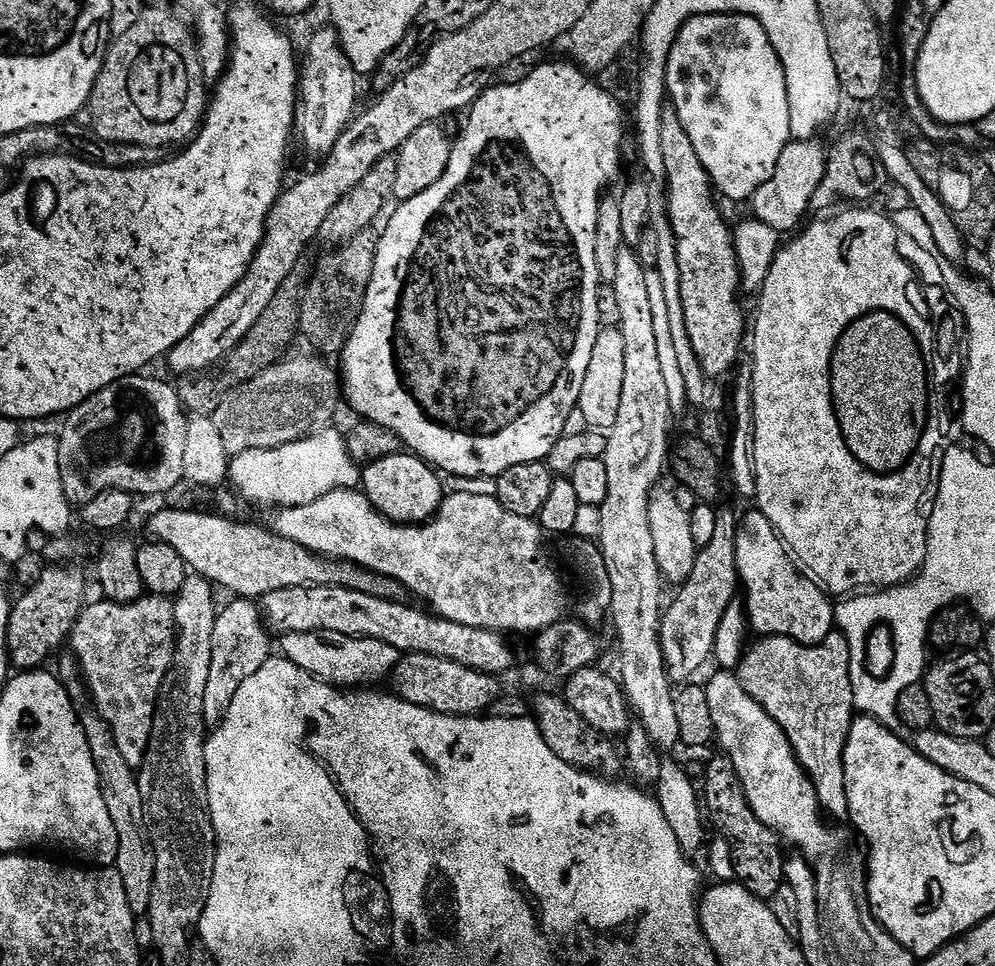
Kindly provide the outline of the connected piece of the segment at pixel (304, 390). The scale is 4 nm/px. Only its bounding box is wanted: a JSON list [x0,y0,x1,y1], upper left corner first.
[211,354,342,457]

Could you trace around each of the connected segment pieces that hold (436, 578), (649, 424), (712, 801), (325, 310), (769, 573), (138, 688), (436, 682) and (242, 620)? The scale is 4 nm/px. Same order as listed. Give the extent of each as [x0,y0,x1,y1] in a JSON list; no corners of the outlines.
[[270,488,568,630],[598,246,680,749],[702,754,786,902],[300,230,376,357],[736,510,834,644],[70,594,176,769],[390,652,502,716],[202,598,274,726]]

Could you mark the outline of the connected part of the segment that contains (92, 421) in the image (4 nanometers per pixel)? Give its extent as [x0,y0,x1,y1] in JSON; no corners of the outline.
[58,374,189,506]

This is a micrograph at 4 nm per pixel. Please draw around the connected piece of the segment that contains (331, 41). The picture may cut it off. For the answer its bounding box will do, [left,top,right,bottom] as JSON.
[298,26,358,158]

